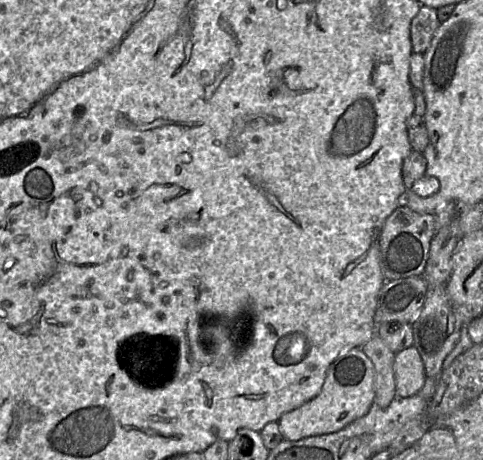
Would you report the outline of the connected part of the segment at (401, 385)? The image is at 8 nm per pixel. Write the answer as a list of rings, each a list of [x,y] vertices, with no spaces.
[[[414,346],[401,350],[394,357],[396,394],[401,397],[416,395],[425,382],[422,358]]]

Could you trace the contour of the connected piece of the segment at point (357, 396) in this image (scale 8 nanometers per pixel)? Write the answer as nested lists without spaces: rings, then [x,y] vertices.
[[[361,347],[343,352],[329,366],[320,392],[298,408],[284,413],[277,421],[285,440],[337,432],[365,415],[375,396],[375,369]]]

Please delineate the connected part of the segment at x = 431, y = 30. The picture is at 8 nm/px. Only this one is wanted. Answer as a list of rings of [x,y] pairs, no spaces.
[[[421,5],[410,24],[412,52],[424,54],[439,25],[436,9]]]

